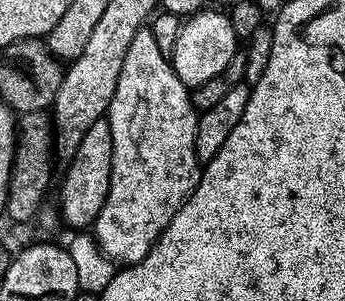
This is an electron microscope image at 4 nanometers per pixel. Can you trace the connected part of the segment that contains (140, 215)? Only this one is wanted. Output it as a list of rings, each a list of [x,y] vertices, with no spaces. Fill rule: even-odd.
[[[148,27],[139,30],[135,39],[131,39],[131,47],[127,47],[127,59],[123,59],[123,71],[119,71],[115,95],[109,104],[107,120],[113,140],[111,179],[107,199],[91,226],[97,248],[118,266],[128,267],[145,258],[197,186],[199,162],[195,155],[195,131],[198,116],[198,110],[193,108],[190,86],[184,85],[179,75],[175,75],[172,60],[159,51],[155,35],[151,35]]]

